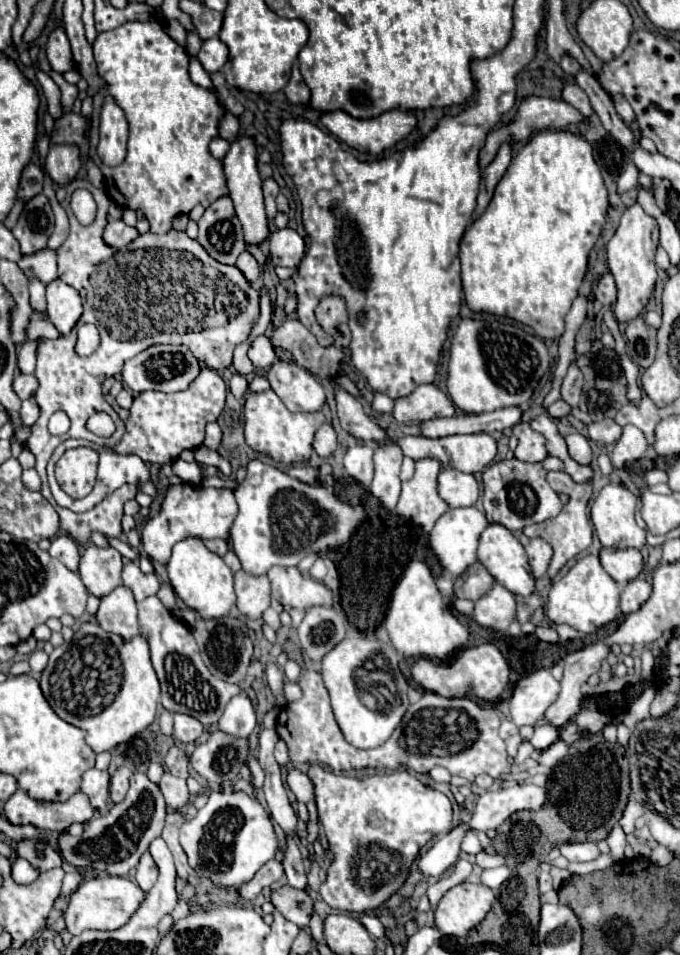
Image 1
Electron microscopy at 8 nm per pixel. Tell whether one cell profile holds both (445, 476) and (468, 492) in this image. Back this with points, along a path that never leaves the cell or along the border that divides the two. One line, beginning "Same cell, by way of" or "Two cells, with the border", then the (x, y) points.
Same cell, by way of (456, 484)

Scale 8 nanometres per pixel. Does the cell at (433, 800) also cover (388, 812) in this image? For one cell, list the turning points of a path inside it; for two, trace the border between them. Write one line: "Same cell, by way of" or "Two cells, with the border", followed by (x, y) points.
Same cell, by way of (410, 811)

